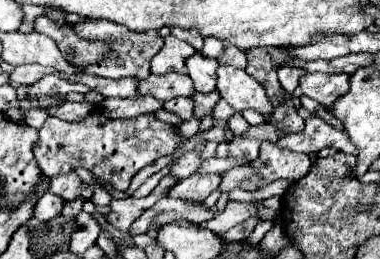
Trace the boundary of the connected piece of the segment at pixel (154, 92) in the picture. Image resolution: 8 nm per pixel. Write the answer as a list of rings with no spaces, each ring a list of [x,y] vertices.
[[[163,74],[159,78],[147,78],[139,80],[139,96],[155,96],[163,102],[175,98],[175,96],[191,96],[195,92],[193,82],[189,76],[179,74]]]

